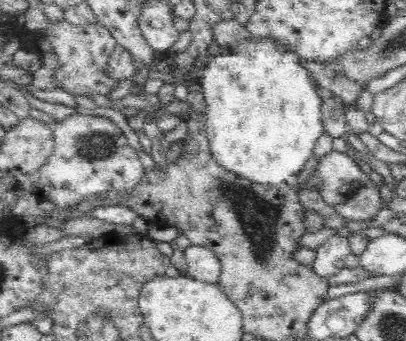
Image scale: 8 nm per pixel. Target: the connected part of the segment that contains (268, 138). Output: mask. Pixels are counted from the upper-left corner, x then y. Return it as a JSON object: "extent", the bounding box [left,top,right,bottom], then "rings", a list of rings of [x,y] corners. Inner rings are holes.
{"extent":[198,38,324,187],"rings":[[[252,38],[251,40],[243,41],[236,49],[233,49],[230,55],[219,55],[208,59],[205,68],[201,72],[198,82],[202,86],[207,103],[205,130],[209,139],[211,155],[222,171],[233,177],[240,178],[241,182],[252,183],[260,187],[292,186],[297,183],[298,175],[306,167],[310,157],[313,157],[316,141],[324,133],[324,124],[321,116],[322,98],[314,90],[310,74],[304,69],[304,66],[300,65],[298,59],[294,54],[287,53],[284,46],[260,40],[260,38]]]}

